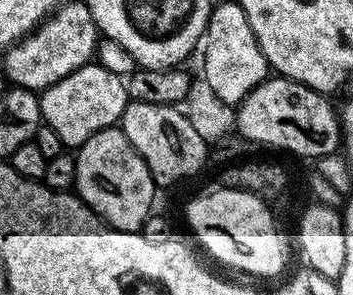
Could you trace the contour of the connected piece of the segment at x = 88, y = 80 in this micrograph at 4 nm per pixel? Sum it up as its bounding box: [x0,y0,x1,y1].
[39,64,130,148]

